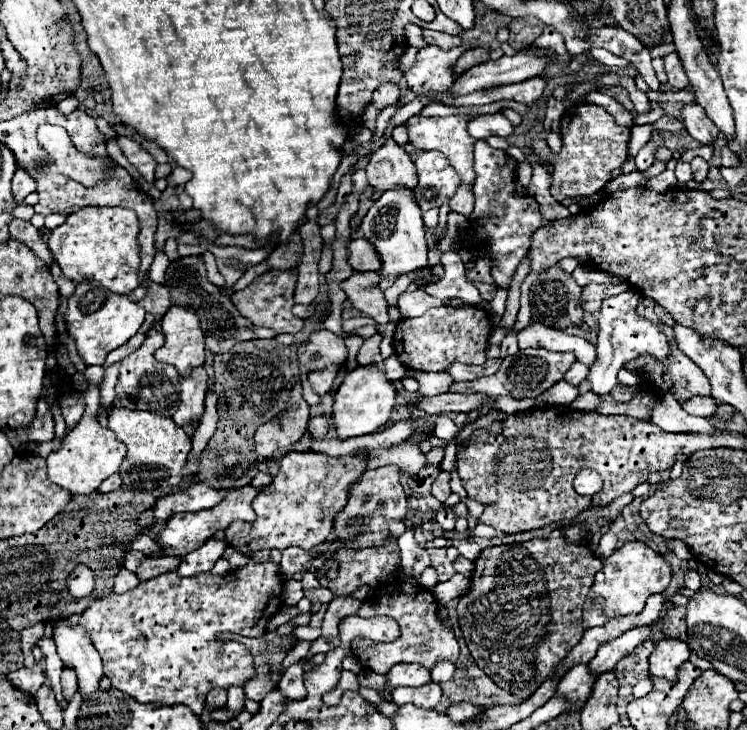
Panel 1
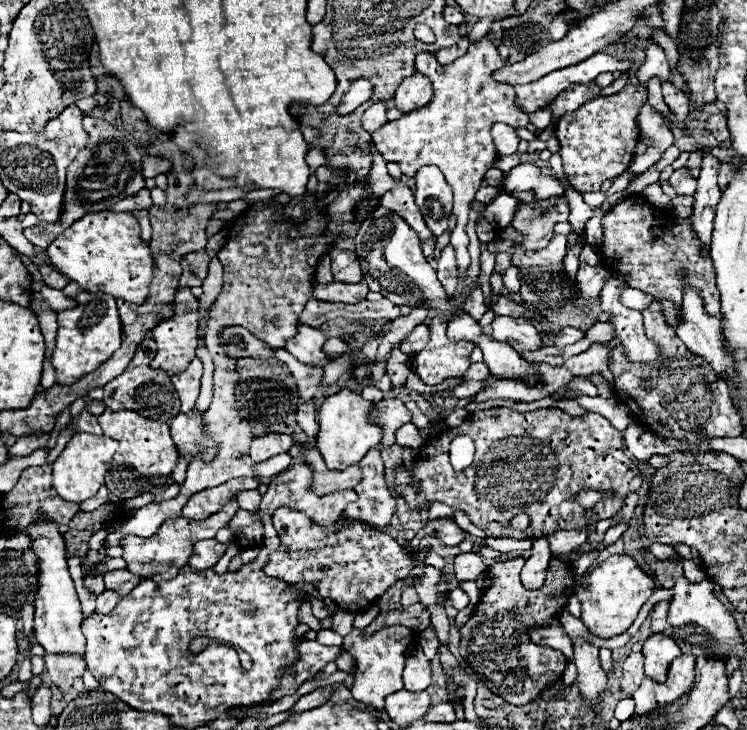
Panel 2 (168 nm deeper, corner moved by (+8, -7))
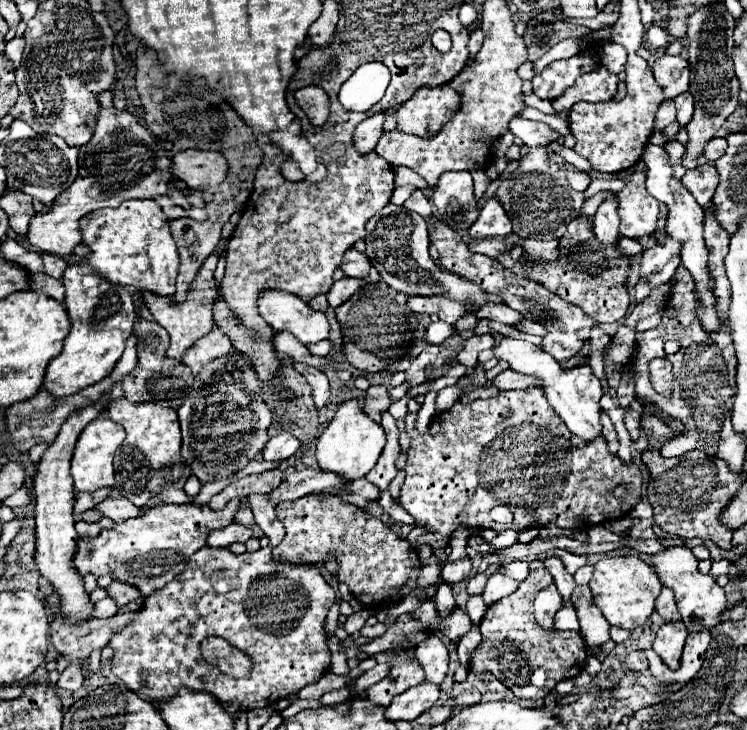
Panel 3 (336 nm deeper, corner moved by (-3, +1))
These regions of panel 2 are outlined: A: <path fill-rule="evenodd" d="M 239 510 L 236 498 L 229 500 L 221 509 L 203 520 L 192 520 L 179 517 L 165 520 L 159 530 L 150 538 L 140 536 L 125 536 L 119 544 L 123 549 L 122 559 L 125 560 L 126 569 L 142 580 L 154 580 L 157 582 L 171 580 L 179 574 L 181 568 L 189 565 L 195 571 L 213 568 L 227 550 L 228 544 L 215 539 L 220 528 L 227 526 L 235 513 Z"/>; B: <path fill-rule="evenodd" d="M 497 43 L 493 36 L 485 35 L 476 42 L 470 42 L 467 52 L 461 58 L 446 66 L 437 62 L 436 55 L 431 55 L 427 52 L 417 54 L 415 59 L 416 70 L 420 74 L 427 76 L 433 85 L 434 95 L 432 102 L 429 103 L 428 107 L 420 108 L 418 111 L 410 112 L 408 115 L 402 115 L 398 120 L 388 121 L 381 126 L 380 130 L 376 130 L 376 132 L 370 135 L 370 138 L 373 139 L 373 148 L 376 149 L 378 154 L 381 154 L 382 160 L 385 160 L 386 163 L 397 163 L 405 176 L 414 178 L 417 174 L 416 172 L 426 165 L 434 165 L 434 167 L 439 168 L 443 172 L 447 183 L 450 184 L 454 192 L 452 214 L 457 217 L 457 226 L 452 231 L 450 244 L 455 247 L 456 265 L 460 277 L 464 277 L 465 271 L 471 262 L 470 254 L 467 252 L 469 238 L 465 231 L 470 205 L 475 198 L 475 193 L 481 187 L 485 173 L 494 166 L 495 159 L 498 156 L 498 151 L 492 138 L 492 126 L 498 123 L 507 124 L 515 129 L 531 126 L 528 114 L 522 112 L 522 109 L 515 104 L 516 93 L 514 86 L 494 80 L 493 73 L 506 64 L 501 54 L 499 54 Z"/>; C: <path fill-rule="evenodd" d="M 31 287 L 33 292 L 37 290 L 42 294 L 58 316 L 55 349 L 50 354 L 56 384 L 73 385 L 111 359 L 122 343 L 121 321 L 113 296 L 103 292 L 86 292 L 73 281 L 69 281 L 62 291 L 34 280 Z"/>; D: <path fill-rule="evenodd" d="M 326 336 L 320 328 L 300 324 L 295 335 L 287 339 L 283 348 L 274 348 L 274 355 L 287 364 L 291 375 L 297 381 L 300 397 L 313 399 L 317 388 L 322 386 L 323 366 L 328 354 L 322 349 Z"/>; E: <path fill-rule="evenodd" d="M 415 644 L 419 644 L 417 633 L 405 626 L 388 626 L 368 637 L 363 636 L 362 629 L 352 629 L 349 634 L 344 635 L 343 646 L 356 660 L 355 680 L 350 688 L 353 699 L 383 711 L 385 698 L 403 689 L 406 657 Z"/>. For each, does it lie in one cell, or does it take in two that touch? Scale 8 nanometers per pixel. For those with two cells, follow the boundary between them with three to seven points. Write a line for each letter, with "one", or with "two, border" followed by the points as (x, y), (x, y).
A: two, border (214, 537), (199, 539), (193, 545), (188, 558), (188, 564)
B: one
C: two, border (62, 291), (76, 304), (73, 307), (61, 310), (57, 314)
D: two, border (282, 348), (298, 361), (321, 367)
E: one

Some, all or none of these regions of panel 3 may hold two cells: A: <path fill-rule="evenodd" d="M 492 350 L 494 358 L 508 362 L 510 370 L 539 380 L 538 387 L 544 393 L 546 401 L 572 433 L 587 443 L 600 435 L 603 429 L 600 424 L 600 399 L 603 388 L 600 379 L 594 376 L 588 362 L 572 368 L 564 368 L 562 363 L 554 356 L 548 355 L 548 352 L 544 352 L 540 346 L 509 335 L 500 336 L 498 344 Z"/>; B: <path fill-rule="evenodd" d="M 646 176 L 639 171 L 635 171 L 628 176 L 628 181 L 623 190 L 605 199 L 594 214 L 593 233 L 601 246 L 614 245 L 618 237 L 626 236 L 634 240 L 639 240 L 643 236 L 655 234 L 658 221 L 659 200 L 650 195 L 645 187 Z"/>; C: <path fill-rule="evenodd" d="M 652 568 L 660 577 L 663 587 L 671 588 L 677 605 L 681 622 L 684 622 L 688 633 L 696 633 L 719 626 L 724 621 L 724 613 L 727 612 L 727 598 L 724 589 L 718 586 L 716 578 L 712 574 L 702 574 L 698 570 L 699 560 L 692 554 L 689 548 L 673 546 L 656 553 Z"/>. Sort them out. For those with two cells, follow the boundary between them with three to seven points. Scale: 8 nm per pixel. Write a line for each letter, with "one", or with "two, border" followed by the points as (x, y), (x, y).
A: one
B: two, border (616, 195), (616, 213), (619, 220), (618, 230), (620, 235)
C: one

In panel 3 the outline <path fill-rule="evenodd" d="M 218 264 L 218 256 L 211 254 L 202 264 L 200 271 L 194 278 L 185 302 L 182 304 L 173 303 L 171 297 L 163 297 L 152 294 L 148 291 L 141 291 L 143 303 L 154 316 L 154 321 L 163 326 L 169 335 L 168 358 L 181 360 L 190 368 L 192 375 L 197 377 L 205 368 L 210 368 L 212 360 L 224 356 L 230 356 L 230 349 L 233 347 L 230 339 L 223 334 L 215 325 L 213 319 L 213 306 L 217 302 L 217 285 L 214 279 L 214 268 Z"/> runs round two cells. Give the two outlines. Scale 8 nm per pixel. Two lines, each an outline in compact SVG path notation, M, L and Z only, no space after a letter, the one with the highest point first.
M211 254L202 264L200 271L194 278L185 302L182 304L173 303L171 297L163 297L152 294L148 291L141 291L143 303L154 316L154 321L163 326L169 335L168 358L182 360L188 349L194 345L200 337L210 332L215 325L213 319L213 306L217 302L217 285L214 279L214 268L218 264L218 256Z
M214 325L208 334L200 337L200 340L188 349L181 362L190 368L193 376L197 377L203 369L212 366L210 364L212 360L220 356L224 356L223 359L228 358L231 347L233 344L228 336Z

